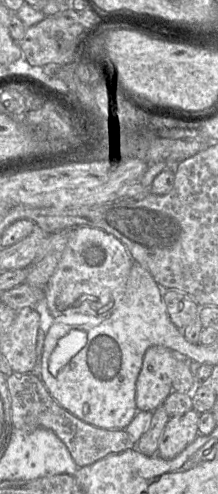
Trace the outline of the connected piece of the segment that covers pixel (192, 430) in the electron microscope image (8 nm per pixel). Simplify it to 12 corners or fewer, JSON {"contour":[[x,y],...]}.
{"contour":[[194,409],[171,417],[158,455],[179,455],[199,435]]}

